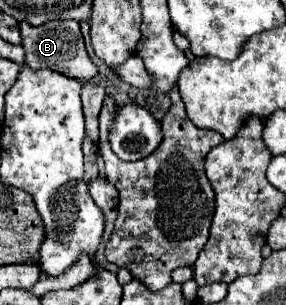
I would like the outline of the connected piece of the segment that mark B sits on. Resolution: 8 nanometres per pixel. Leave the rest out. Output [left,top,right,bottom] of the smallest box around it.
[20,20,98,82]

